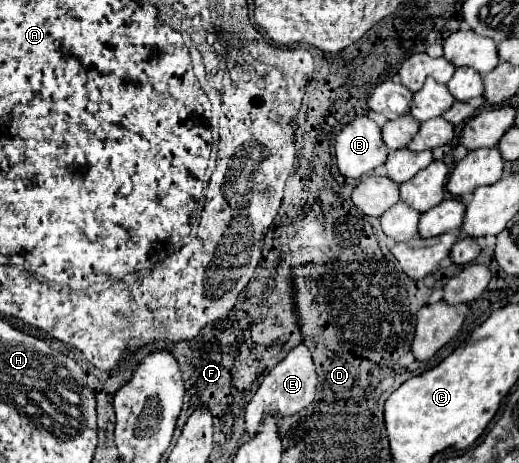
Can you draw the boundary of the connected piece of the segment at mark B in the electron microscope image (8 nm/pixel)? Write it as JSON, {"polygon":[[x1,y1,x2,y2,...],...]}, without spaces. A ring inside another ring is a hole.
{"polygon":[[367,116,355,118,335,136,337,168,347,178,361,178,385,164,387,148,381,140,381,128]]}

